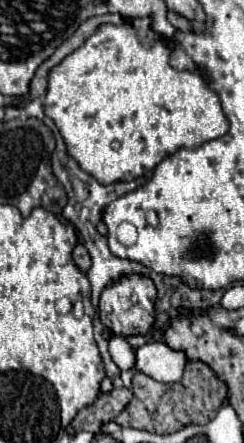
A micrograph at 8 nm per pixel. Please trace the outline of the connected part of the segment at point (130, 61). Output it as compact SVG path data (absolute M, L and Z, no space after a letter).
M126 19L122 25L102 25L74 53L50 71L44 113L54 119L76 163L102 185L148 175L164 157L188 147L200 147L228 131L228 119L218 95L196 71L176 71L168 65L170 47L152 31L148 19Z

